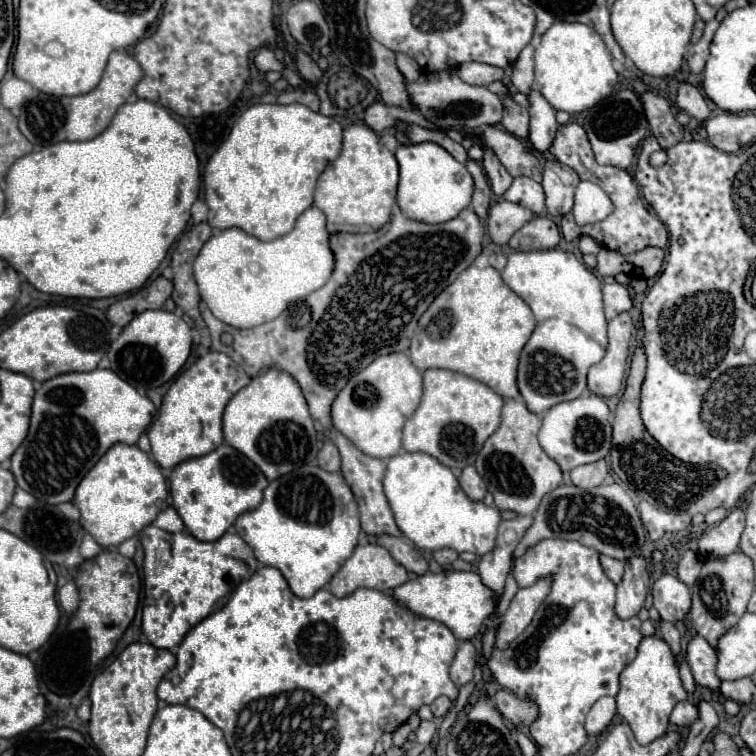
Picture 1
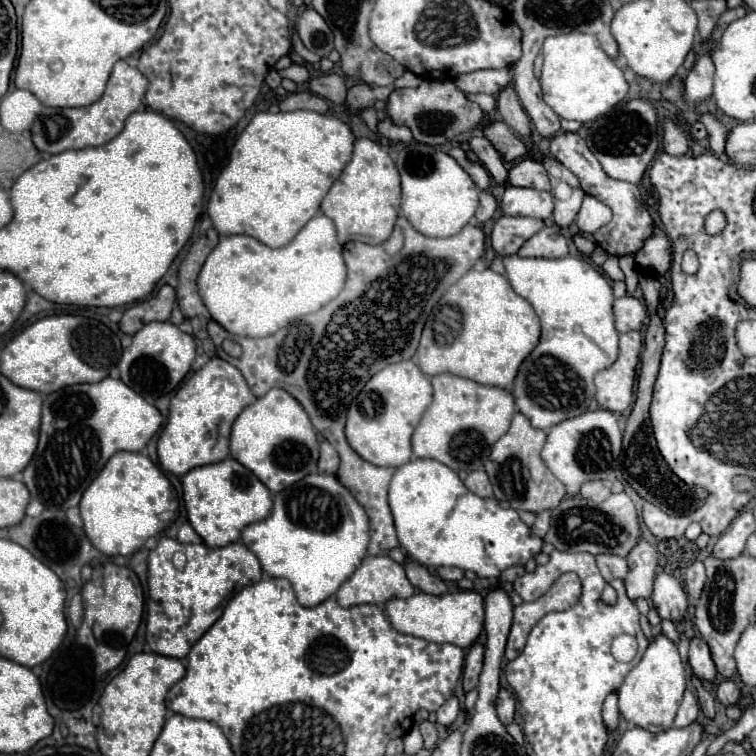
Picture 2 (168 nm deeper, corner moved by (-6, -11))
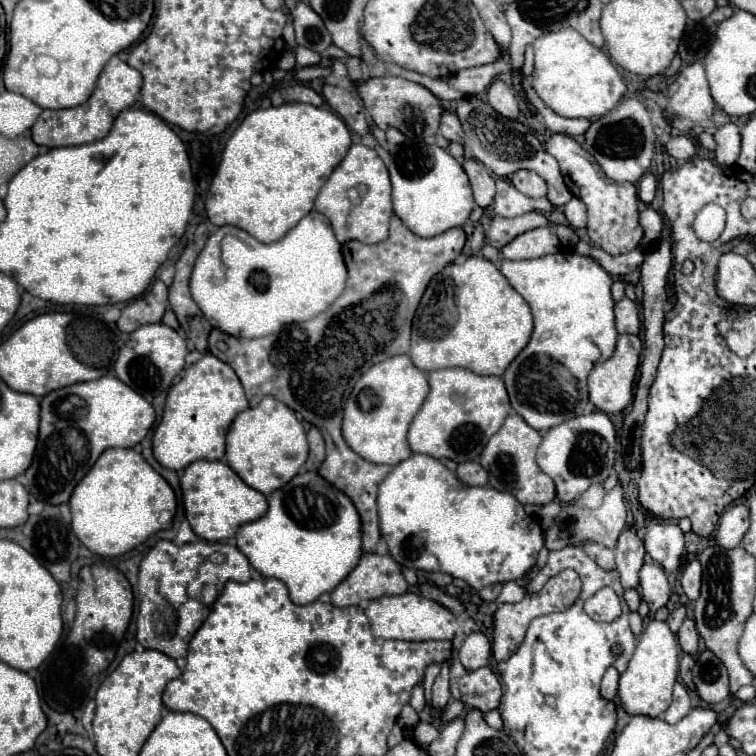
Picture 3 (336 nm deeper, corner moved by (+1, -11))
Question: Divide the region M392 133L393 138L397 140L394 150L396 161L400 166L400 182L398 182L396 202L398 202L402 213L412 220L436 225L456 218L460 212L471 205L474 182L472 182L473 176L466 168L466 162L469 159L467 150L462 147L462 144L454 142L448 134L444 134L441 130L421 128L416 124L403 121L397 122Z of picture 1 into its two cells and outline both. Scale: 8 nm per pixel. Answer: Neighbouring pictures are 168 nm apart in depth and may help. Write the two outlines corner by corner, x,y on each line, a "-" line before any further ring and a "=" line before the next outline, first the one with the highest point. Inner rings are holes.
398,121
393,127
394,139
397,140
396,145
420,144
420,142
434,142
447,150
450,155
459,160
461,164
466,165
468,162
468,153
462,144
454,142
448,134
444,134
441,130
432,130
421,128
416,124
=
434,142
396,145
396,161
400,166
400,182
396,202
408,218
425,224
449,222
471,205
474,182
466,165

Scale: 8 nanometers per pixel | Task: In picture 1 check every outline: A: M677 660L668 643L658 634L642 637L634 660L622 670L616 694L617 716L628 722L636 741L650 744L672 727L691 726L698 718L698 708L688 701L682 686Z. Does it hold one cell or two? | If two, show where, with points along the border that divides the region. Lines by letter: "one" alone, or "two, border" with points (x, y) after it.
A: two, border (687, 699), (681, 700), (669, 713), (668, 722), (670, 726)

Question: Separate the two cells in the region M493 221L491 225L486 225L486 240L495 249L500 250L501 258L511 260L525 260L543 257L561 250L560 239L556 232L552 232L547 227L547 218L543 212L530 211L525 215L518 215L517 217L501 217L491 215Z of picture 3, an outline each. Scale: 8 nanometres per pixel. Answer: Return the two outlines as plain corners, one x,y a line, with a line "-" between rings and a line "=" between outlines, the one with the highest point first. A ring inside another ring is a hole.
530,211
525,215
518,215
517,217
501,217
491,215
493,221
491,225
486,225
486,240
495,249
503,249
507,243
511,243
517,235
525,233
536,227
547,226
547,218
543,212
=
547,226
536,227
517,235
511,243
500,249
501,258
525,260
543,257
561,250
560,239
556,232

